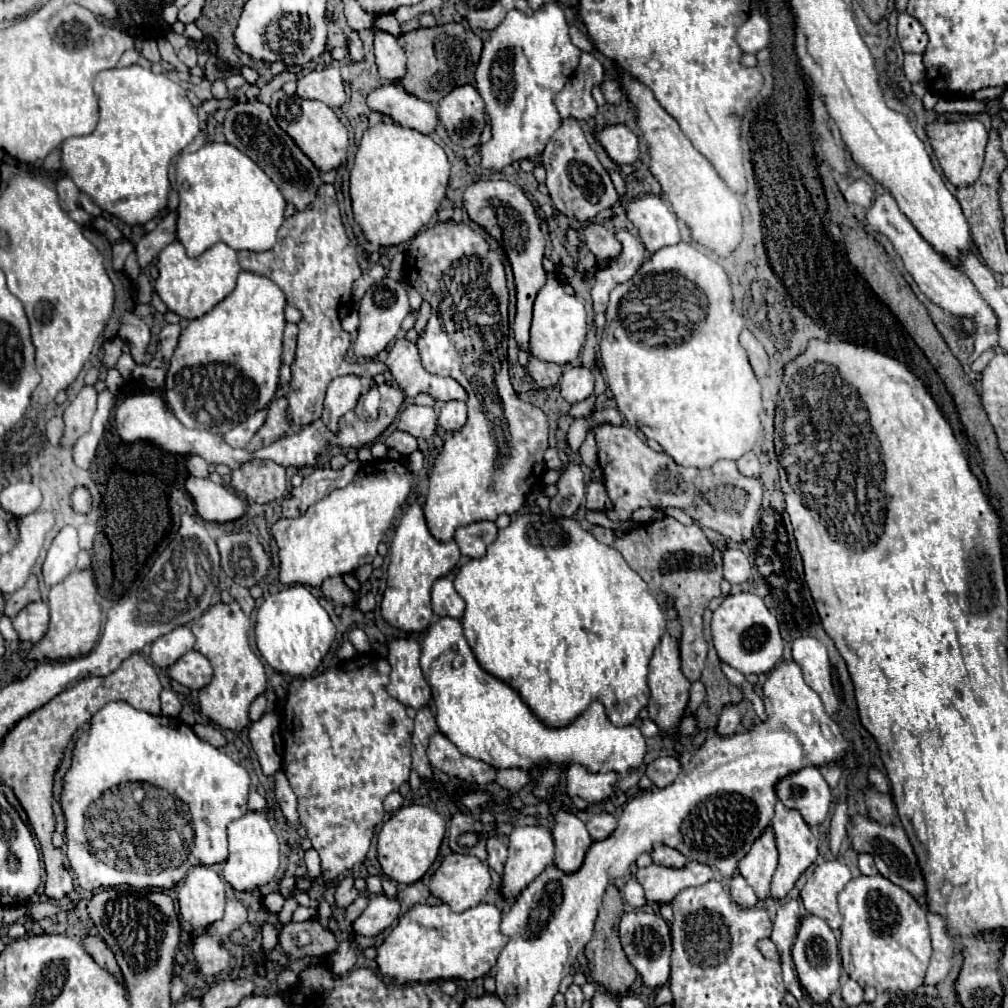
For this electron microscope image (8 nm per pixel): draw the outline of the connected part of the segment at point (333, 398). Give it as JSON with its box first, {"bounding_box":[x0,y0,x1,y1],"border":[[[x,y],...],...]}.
{"bounding_box":[322,375,360,431],"border":[[[342,375],[330,381],[326,399],[324,399],[324,411],[322,421],[336,431],[340,417],[356,405],[356,397],[360,397],[360,377],[356,375]]]}

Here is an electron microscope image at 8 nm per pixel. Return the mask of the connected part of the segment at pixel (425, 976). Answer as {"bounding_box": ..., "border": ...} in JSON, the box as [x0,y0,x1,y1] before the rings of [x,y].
{"bounding_box":[376,903,508,985],"border":[[[444,903],[436,907],[414,905],[400,917],[398,925],[376,949],[378,971],[394,985],[438,979],[472,981],[484,977],[496,965],[502,947],[508,943],[508,937],[500,933],[500,919],[500,909],[488,903],[480,903],[462,913],[454,913]]]}

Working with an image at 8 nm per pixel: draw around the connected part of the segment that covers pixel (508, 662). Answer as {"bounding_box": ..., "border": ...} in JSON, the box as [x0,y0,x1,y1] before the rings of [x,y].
{"bounding_box":[454,513,666,727],"border":[[[522,513],[516,519],[512,519],[512,523],[502,529],[498,533],[498,539],[488,545],[488,553],[480,559],[470,559],[456,575],[454,579],[454,587],[456,591],[462,595],[462,599],[466,601],[466,609],[464,615],[460,619],[462,629],[464,629],[464,637],[470,643],[476,661],[480,663],[480,667],[484,671],[488,671],[490,675],[494,675],[496,679],[504,681],[506,685],[510,685],[514,691],[518,691],[520,699],[530,707],[530,711],[548,727],[566,727],[570,725],[592,701],[600,701],[606,709],[606,715],[610,719],[612,725],[622,727],[622,725],[632,725],[634,719],[638,717],[640,709],[646,707],[648,697],[650,697],[650,689],[646,683],[646,675],[648,675],[648,663],[650,657],[656,649],[656,645],[660,643],[660,637],[666,629],[666,619],[664,613],[660,609],[660,605],[656,603],[656,599],[652,597],[648,585],[644,583],[644,579],[630,569],[630,565],[624,561],[624,557],[612,549],[610,545],[604,545],[600,541],[596,541],[592,537],[592,533],[588,533],[586,529],[580,527],[578,521],[568,519],[568,517],[554,517],[554,515],[546,515],[546,513]]]}

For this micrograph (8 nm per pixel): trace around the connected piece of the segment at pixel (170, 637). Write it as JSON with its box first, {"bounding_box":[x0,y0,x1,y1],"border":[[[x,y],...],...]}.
{"bounding_box":[150,625,194,669],"border":[[[184,625],[174,629],[172,633],[156,639],[152,643],[152,653],[150,659],[154,665],[158,665],[160,669],[168,669],[170,665],[174,665],[184,653],[188,653],[194,647],[194,635],[192,631]]]}

